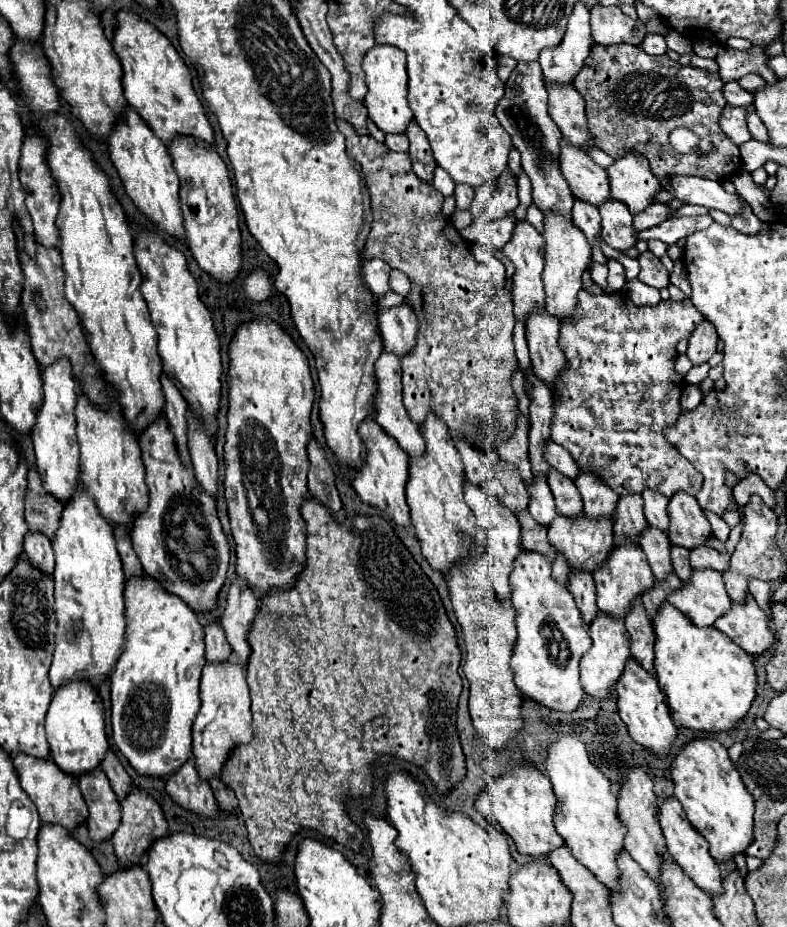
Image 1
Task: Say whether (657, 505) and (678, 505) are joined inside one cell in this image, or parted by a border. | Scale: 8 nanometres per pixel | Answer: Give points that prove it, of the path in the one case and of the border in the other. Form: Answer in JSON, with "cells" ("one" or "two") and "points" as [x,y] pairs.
{"cells":"two","points":[[668,532],[669,516],[667,515],[667,505],[669,502],[669,498]]}

